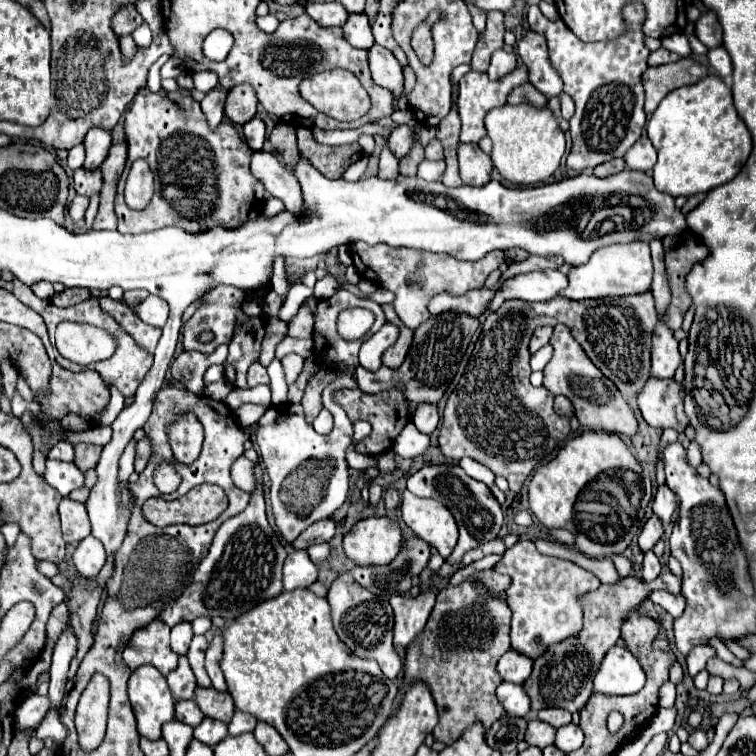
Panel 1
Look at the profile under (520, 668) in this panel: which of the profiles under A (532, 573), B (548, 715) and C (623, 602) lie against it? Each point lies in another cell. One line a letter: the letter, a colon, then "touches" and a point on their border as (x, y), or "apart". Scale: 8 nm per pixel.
A: touches (522, 654)
B: apart
C: touches (530, 673)

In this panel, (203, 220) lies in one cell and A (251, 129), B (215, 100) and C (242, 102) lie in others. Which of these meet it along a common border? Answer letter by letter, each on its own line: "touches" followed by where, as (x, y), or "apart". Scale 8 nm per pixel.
A: touches (248, 145)
B: touches (207, 120)
C: touches (229, 120)

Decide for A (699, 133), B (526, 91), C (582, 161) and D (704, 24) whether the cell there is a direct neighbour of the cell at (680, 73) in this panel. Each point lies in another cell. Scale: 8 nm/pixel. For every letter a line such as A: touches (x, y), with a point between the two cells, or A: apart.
A: touches (675, 89)
B: apart
C: touches (644, 93)
D: apart

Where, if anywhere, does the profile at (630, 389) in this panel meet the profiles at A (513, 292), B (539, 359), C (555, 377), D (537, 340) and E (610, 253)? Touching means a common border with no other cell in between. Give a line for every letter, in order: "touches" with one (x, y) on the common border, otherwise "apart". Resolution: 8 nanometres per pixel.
A: touches (524, 300)
B: touches (530, 363)
C: touches (591, 360)
D: touches (533, 332)
E: touches (602, 297)

